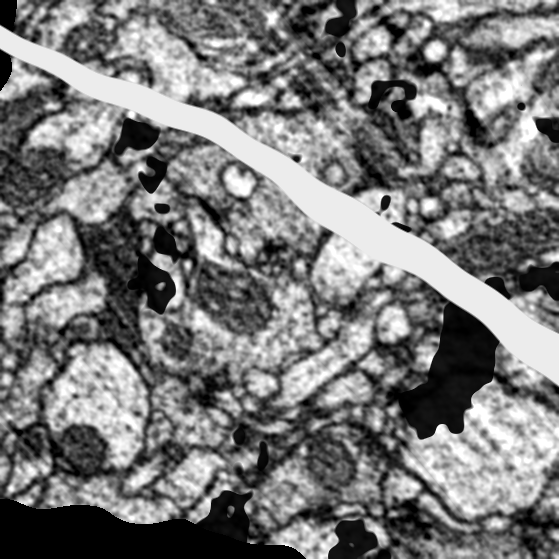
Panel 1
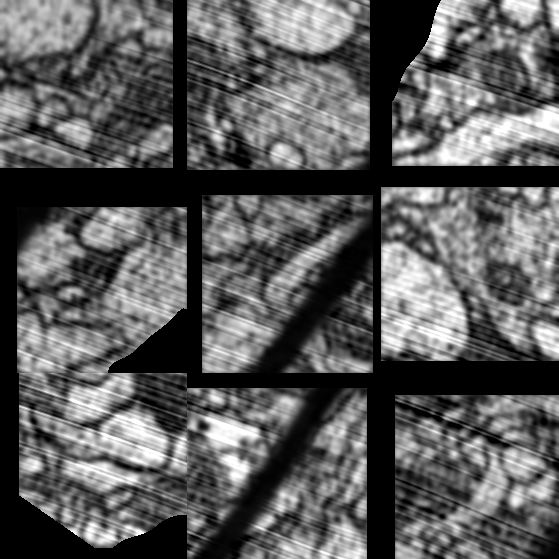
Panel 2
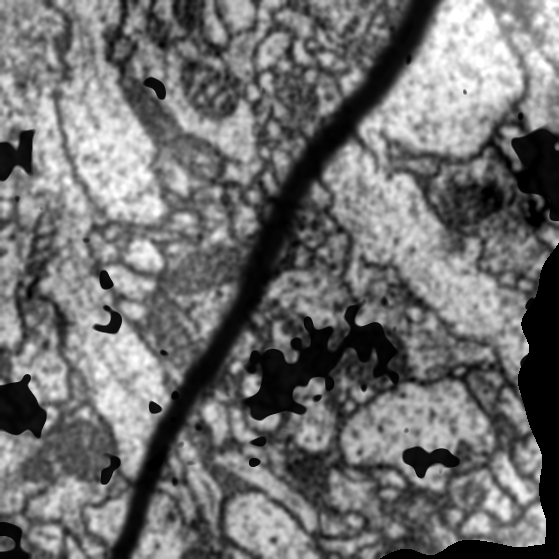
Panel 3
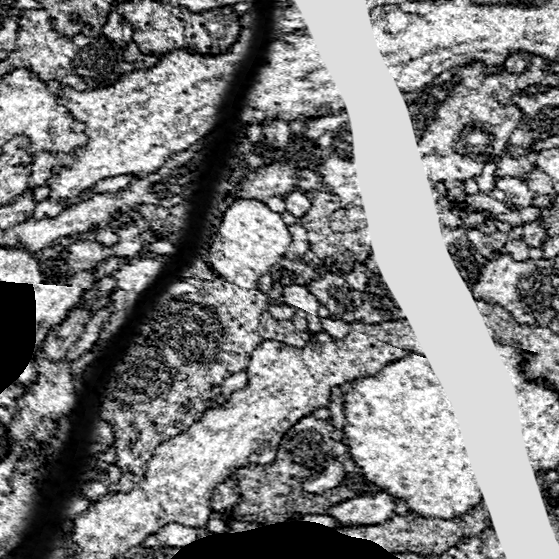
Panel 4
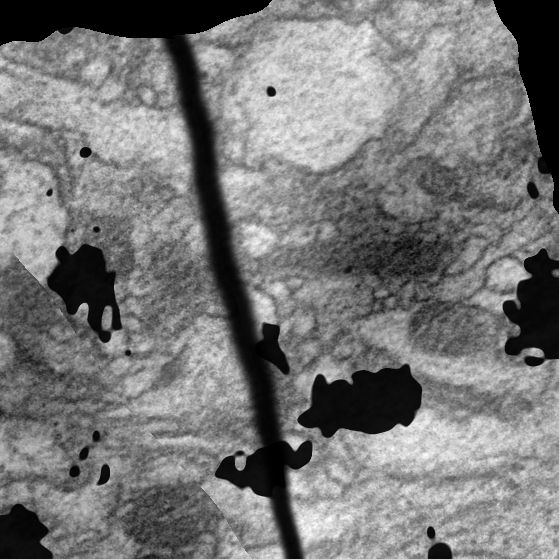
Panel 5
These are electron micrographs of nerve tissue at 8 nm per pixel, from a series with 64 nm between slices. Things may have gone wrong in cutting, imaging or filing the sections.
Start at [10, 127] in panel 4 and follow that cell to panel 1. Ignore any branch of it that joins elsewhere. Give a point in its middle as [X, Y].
[177, 75]

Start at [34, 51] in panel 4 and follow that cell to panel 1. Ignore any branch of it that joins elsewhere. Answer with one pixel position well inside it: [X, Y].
[208, 6]

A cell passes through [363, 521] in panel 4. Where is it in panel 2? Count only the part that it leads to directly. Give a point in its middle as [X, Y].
[522, 7]

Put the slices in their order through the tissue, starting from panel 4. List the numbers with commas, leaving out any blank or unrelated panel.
4, 3, 5, 2, 1

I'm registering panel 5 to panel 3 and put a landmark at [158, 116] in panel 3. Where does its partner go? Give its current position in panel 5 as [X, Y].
[429, 388]

